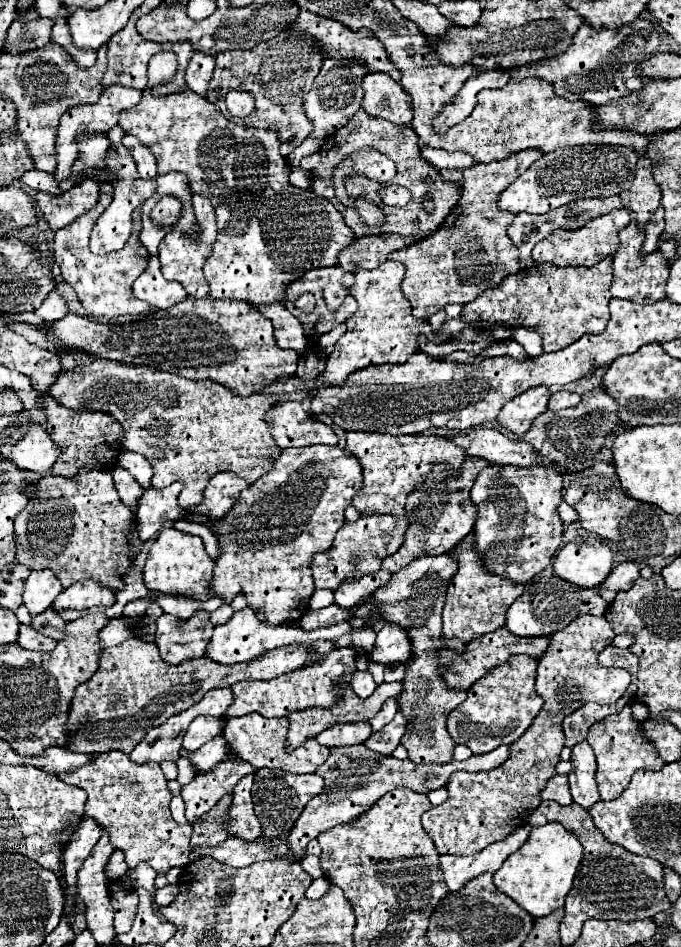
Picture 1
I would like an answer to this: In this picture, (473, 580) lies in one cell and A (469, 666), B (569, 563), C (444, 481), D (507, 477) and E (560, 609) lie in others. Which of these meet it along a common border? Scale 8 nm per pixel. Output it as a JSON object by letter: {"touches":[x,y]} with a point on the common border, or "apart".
{"A":{"touches":[484,633]},"B":"apart","C":{"touches":[461,541]},"D":{"touches":[486,569]},"E":{"touches":[511,604]}}

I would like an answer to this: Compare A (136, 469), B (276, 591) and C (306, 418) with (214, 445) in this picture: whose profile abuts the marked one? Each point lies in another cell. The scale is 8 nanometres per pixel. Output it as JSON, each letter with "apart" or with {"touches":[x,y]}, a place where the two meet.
{"A":{"touches":[148,462]},"B":{"touches":[267,470]},"C":{"touches":[271,428]}}

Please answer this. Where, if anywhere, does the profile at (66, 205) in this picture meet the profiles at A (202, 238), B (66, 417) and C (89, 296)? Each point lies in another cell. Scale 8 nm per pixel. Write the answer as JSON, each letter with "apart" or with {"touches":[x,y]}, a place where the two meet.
{"A":"apart","B":"apart","C":{"touches":[84,213]}}

